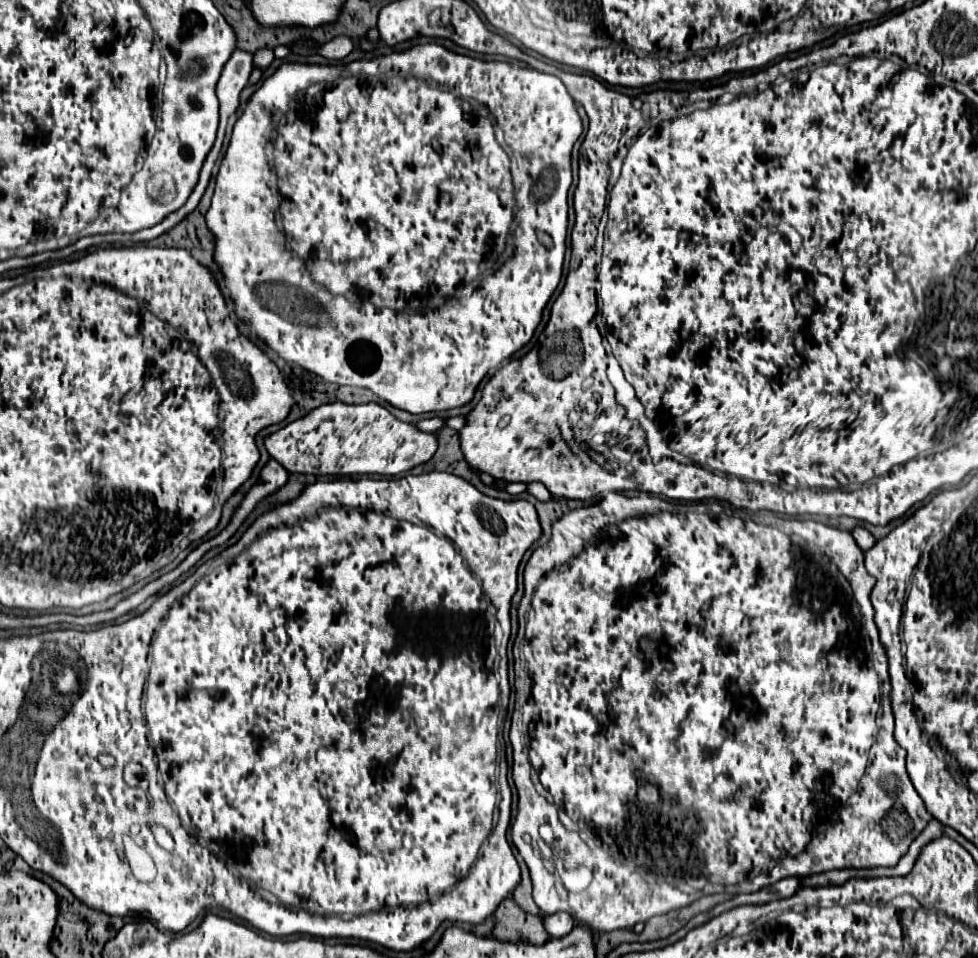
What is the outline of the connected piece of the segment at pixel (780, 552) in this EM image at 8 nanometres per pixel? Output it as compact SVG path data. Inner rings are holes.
M609 494L609 496L605 496L605 498L603 498L603 500L601 500L601 502L597 502L597 504L593 504L593 506L587 506L587 508L581 508L581 510L571 510L571 512L567 512L567 514L565 514L565 516L563 516L563 518L561 518L561 520L557 520L557 522L555 522L555 524L553 524L553 538L551 538L551 540L549 540L549 542L547 542L547 544L541 544L541 546L537 546L537 550L535 550L535 552L533 552L533 554L531 554L531 558L529 558L529 562L527 562L527 566L525 566L525 592L523 592L523 598L521 598L521 602L519 602L519 608L517 608L517 618L519 618L519 632L517 632L517 636L516 636L516 637L517 637L517 638L515 638L515 641L514 641L514 644L513 644L513 653L514 653L514 659L515 659L515 665L516 665L516 666L517 666L517 668L516 668L516 669L521 669L521 668L522 668L522 667L520 667L520 664L521 664L521 663L522 663L522 660L520 660L520 659L522 659L522 657L521 657L521 655L522 655L522 653L521 653L521 652L522 652L522 651L523 651L523 662L525 662L525 668L527 668L527 674L529 674L529 678L531 678L531 690L529 690L529 696L527 696L527 700L525 700L525 704L523 704L523 706L521 706L521 714L523 714L523 722L527 722L527 734L529 734L529 756L527 756L527 750L525 750L525 744L523 744L523 732L521 732L521 726L519 726L519 714L515 714L515 716L513 716L513 720L512 720L512 724L511 724L511 729L510 729L510 732L509 732L509 738L510 738L510 742L511 742L511 746L513 746L513 782L515 782L515 788L517 788L517 816L515 816L515 820L513 820L513 826L511 826L511 840L513 840L513 844L515 844L515 848L517 848L517 850L519 850L519 854L521 854L521 856L523 856L523 860L525 860L525 864L527 864L527 868L529 868L529 874L531 874L531 882L533 882L533 900L535 900L535 904L537 904L537 906L539 906L539 908L541 908L541 910L543 910L543 912L545 912L545 914L553 914L553 912L567 912L567 914L571 914L571 916L573 916L573 918L575 918L575 920L577 920L577 922L585 922L585 924L587 924L587 926L593 926L593 930L597 930L597 932L611 932L611 930L619 930L619 928L633 928L633 924L637 924L637 922L647 922L647 920L649 920L649 918L653 918L653 916L659 916L659 914L667 914L667 912L669 912L669 910L677 910L677 908L683 908L683 906L689 906L689 904L691 904L691 902L695 902L695 900L697 900L697 898L701 898L701 896L705 896L705 894L717 894L717 892L729 892L729 894L743 894L743 892L757 892L757 890L761 890L761 888L767 888L767 886L771 886L771 884L775 884L775 882L777 882L777 880L781 880L781 878L787 878L787 876L797 876L797 878L807 878L807 876L811 876L811 874L819 874L819 872L827 872L827 870L835 870L835 868L857 868L857 870L861 870L861 868L877 868L877 866L893 866L893 864L897 864L897 862L899 862L899 858L901 858L901 854L905 854L905 850L907 850L907 848L909 848L909 844L911 844L911 842L913 842L913 840L915 840L915 838L917 838L917 834L921 834L921 830L923 830L923 828L925 828L925 826L927 826L927 824L929 824L929 820L931 820L931 818L927 818L927 810L925 810L925 804L923 804L923 800L921 800L921 798L919 798L919 794L917 794L917 792L915 792L915 788L913 788L913 784L911 784L911 782L909 782L909 776L908 776L908 773L907 773L907 770L905 770L905 762L906 762L906 751L905 751L905 750L904 750L904 749L903 749L903 748L901 748L901 746L899 746L899 744L897 744L897 742L895 742L895 737L894 737L894 732L893 732L893 730L892 730L892 724L889 724L889 722L887 722L887 720L886 720L886 718L887 718L887 719L888 719L888 718L889 718L889 715L887 715L887 714L886 714L886 713L885 713L885 712L883 712L883 709L884 709L884 708L885 708L885 703L886 703L886 706L887 706L887 704L888 704L888 703L889 703L889 702L887 702L887 701L885 701L885 700L884 700L884 699L882 699L882 702L881 702L881 705L880 705L880 706L881 706L881 709L882 709L882 711L881 711L881 709L880 709L880 711L879 711L879 696L881 696L881 692L879 692L879 679L880 679L880 680L881 680L881 681L880 681L880 683L884 683L884 682L887 682L887 683L889 683L889 674L888 674L888 662L887 662L887 656L886 656L886 651L885 651L885 648L884 648L884 646L883 646L883 645L882 645L882 643L881 643L881 640L880 640L880 636L879 636L879 632L878 632L878 629L877 629L877 627L876 627L876 624L875 624L875 622L874 622L874 609L873 609L873 606L871 606L871 600L869 600L869 594L871 594L871 588L873 588L873 586L875 586L875 578L873 578L873 576L871 576L871 574L867 574L867 570L865 570L865 566L863 566L863 552L861 552L861 548L859 548L859 546L857 546L857 544L855 544L855 540L853 540L853 536L851 536L851 532L847 532L847 530L839 530L839 528L831 528L831 526L825 526L825 524L821 524L821 522L813 522L813 520L783 520L783 522L781 522L781 524L779 524L779 522L757 522L757 520L755 520L755 518L751 518L751 516L739 516L739 514L729 514L729 512L719 512L719 506L717 506L717 504L713 504L713 502L709 502L709 504L707 504L707 502L679 502L679 504L673 504L673 502L665 502L665 500L661 500L661 498L657 498L657 496L633 496L633 498L629 498L629 496L623 496L623 494ZM781 524L783 524L783 526L789 526L789 530L793 530L793 534L789 534L789 532L785 532L785 530L783 530L783 526L781 526ZM531 770L535 770L535 772L537 772L537 776L539 776L539 782L541 782L541 784L543 784L543 788L545 788L545 790L547 790L547 792L549 792L549 794L551 794L551 796L553 796L553 800L555 800L555 804L557 804L557 806L559 806L559 802L563 802L563 806L571 806L571 810L575 810L575 812L577 812L577 816L579 816L579 824L581 824L581 830L585 830L585 832L587 832L587 834L589 834L589 836L593 836L593 838L595 838L595 840L597 840L597 842L595 842L595 844L597 844L597 846L599 846L599 848L589 848L589 846L587 846L587 844L585 844L585 842L583 842L583 840L581 840L581 838L579 838L579 834L577 834L577 832L567 832L567 830L563 830L563 828L557 828L557 826L559 826L559 824L555 824L555 820L553 820L553 818L557 818L557 808L553 808L553 806L551 806L551 804L547 804L547 800L545 800L545 798L543 798L543 796L541 796L541 794L539 794L539 792L537 792L537 790L535 790L535 784L533 784L533 780L531 780ZM575 792L579 792L579 794L581 794L581 798L577 798L577 796L575 796ZM673 804L675 804L675 806L677 806L677 804L679 804L679 814L675 814L675 816L673 816ZM551 820L553 820L553 828L555 828L555 830L557 830L557 834L555 834L555 836L557 836L557 846L561 846L561 854L559 854L559 856L557 856L557 858L563 858L563 860L565 860L565 862L567 862L567 864L565 864L565 866L569 866L569 868L571 868L571 866L587 866L587 868L589 868L589 870L591 870L591 872L593 872L593 880L591 880L591 884L589 884L589 890L581 890L581 892L569 892L569 890L563 890L563 884L561 884L561 878L559 878L559 876L557 876L557 874L555 874L555 870L553 870L553 864L551 864L551 862L547 862L547 860L545 860L545 856L543 856L543 852L541 852L541 850L539 850L539 842L541 842L541 836L539 836L539 826L541 826L541 824L551 824Z

